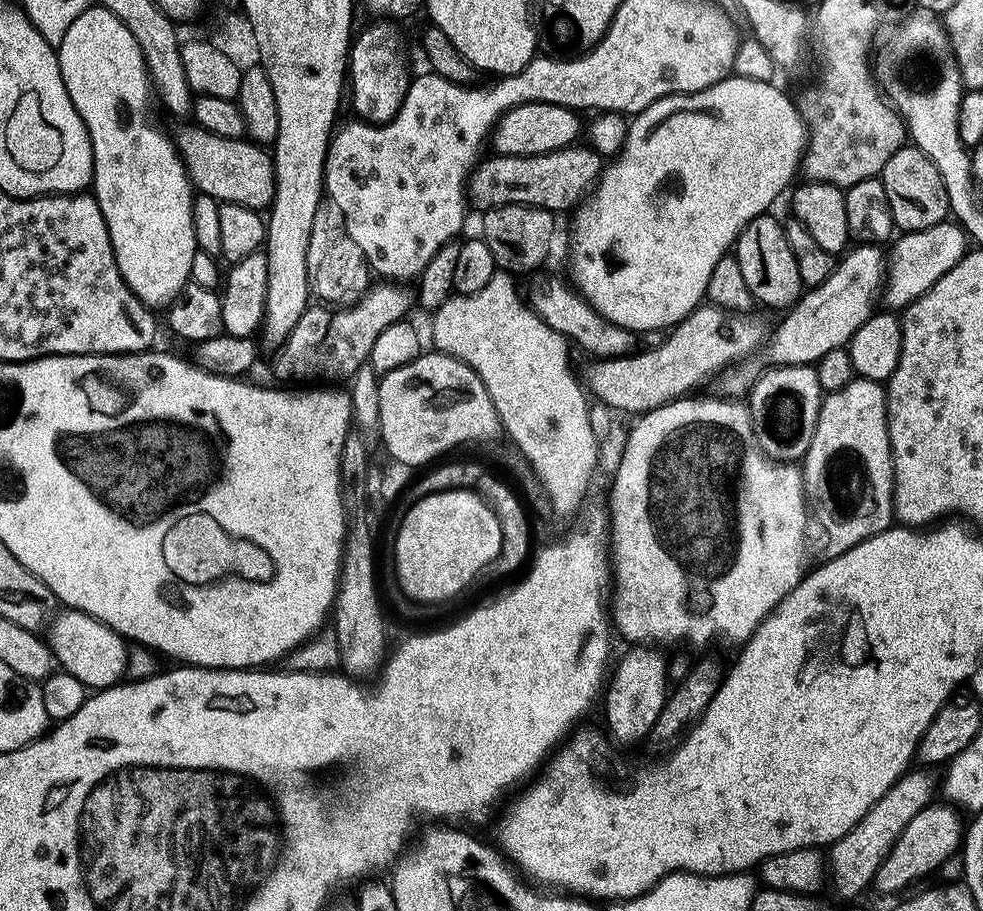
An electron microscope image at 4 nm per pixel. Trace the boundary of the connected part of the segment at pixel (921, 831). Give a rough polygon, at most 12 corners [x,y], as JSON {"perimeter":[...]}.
{"perimeter":[[922,809],[876,871],[874,888],[900,892],[957,855],[960,816]]}

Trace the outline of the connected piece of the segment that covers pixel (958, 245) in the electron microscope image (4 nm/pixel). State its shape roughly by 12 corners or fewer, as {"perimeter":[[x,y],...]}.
{"perimeter":[[955,222],[905,232],[887,257],[885,305],[903,310],[964,257]]}

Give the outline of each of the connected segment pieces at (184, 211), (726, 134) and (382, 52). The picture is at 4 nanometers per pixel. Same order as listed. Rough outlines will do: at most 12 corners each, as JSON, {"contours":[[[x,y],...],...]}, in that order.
{"contours":[[[93,6],[58,55],[118,270],[171,305],[198,251],[134,34]],[[735,74],[635,113],[572,280],[633,334],[701,307],[798,172],[800,109]],[[376,22],[350,45],[359,119],[386,124],[408,93],[400,36]]]}

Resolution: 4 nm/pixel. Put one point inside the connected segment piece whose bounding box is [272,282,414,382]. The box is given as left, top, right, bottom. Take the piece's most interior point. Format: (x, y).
(321, 348)

